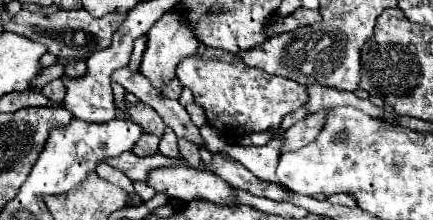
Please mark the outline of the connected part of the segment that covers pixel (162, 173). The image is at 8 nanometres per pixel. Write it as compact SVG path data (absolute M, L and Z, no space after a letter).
M161 166L145 180L155 192L167 194L173 200L209 200L213 204L235 204L233 188L221 182L213 172L195 170L191 166Z

